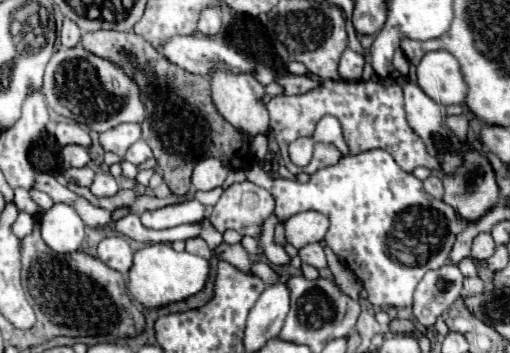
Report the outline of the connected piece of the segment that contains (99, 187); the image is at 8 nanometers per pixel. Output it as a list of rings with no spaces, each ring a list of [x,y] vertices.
[[[98,172],[98,174],[96,174],[96,180],[94,180],[92,186],[90,186],[90,192],[92,192],[96,198],[114,196],[118,190],[120,190],[120,188],[118,188],[114,176],[112,176],[112,174],[104,174],[104,172]]]

